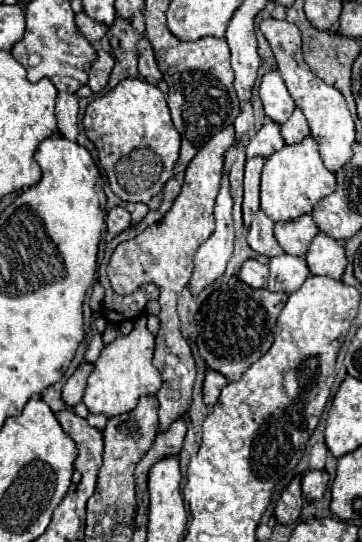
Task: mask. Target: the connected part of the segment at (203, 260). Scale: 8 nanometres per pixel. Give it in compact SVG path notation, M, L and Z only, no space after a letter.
M227 170L223 172L221 190L215 204L215 232L207 238L199 250L195 252L195 270L189 282L189 290L197 296L207 284L213 284L227 266L227 260L233 254L233 218L231 218L231 194L229 194L229 180Z

